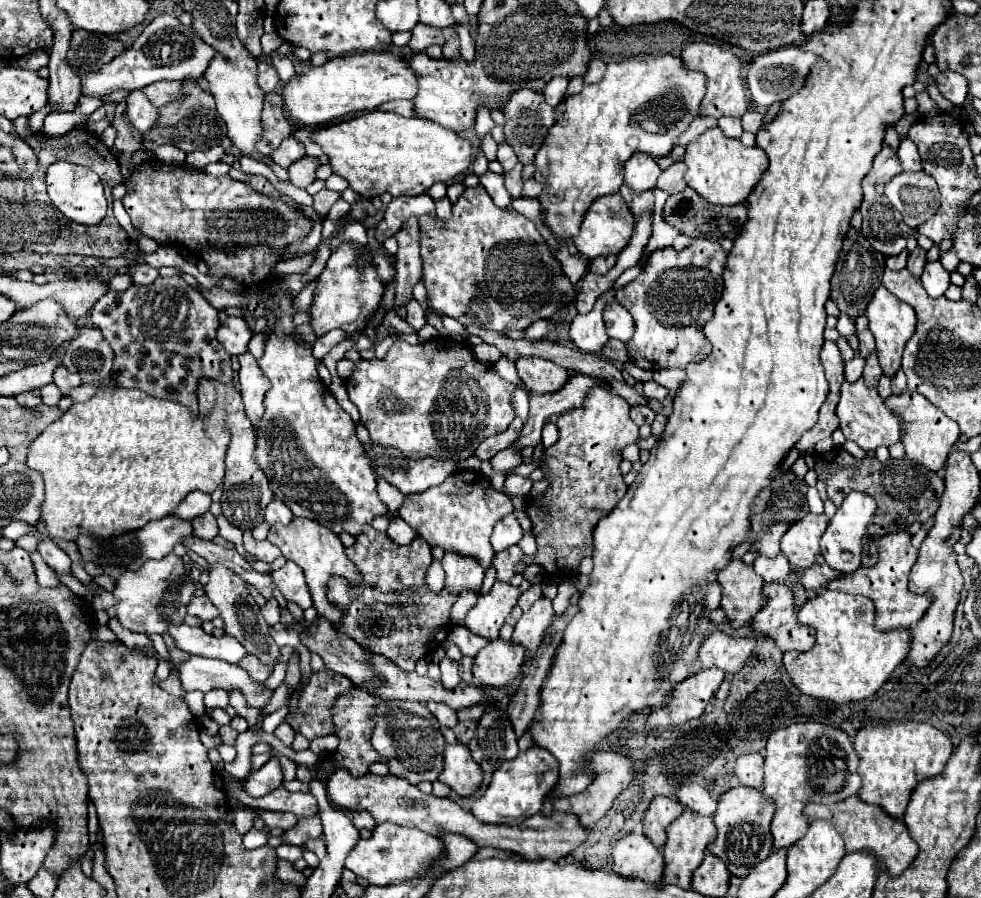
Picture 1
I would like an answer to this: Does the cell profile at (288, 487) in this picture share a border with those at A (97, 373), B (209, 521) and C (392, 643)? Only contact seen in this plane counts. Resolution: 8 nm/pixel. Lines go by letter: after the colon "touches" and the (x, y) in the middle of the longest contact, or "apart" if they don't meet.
A: apart
B: apart
C: touches (362, 528)

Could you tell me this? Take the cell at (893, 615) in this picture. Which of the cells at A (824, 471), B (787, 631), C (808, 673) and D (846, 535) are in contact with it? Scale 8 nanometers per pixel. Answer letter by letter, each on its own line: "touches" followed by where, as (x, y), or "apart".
A: touches (897, 530)
B: apart
C: touches (874, 608)
D: touches (854, 572)

